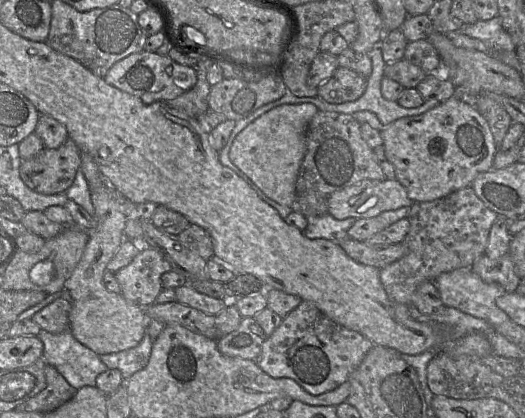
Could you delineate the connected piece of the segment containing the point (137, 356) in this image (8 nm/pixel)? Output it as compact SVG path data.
M145 331L142 341L137 346L116 353L103 354L99 357L108 369L120 370L125 383L126 379L147 365L153 343L149 332Z

